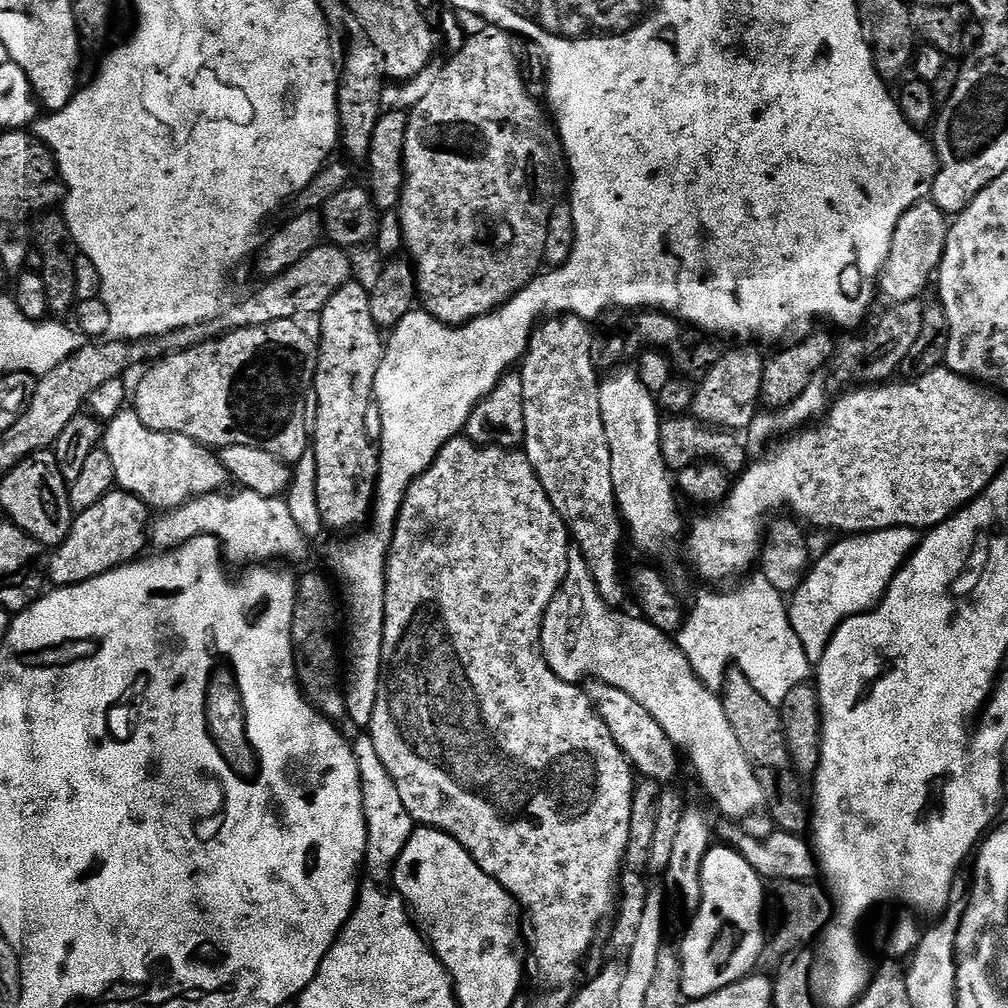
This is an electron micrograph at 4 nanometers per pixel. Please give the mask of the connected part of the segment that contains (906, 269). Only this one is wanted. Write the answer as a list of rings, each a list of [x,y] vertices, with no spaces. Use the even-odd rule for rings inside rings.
[[[931,199],[920,200],[898,222],[898,230],[894,230],[894,242],[890,242],[890,254],[886,258],[886,266],[882,266],[878,281],[878,292],[881,297],[892,300],[893,305],[920,300],[927,290],[928,283],[940,271],[942,254],[946,250],[949,217]]]

